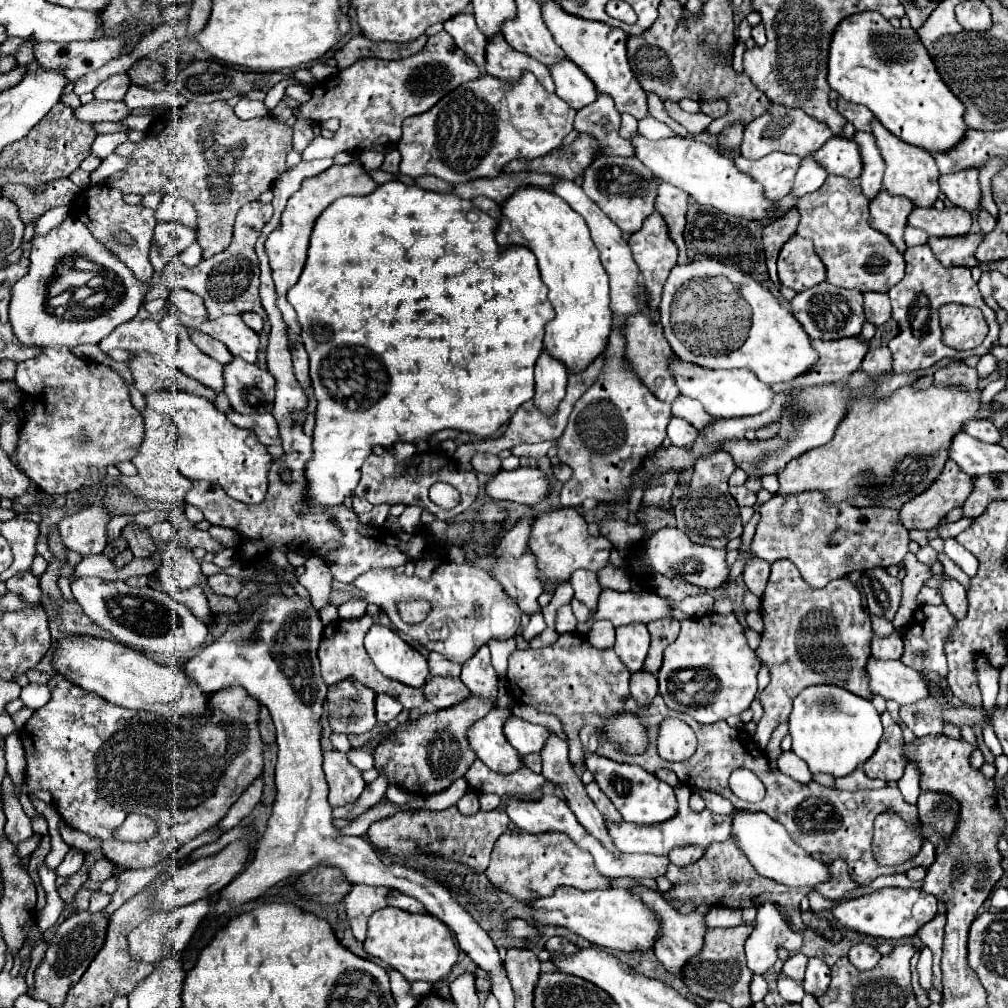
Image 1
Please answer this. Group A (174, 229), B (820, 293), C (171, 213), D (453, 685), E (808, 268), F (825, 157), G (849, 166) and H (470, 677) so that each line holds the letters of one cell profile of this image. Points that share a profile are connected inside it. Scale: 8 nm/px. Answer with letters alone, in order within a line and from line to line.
A
B
C
D
E
F G
H

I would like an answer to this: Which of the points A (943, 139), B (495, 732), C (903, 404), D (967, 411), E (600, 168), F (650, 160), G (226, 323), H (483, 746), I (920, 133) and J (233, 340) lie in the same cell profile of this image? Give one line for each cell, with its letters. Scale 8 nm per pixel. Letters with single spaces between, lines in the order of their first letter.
A I
B H
C D
E
F
G J

